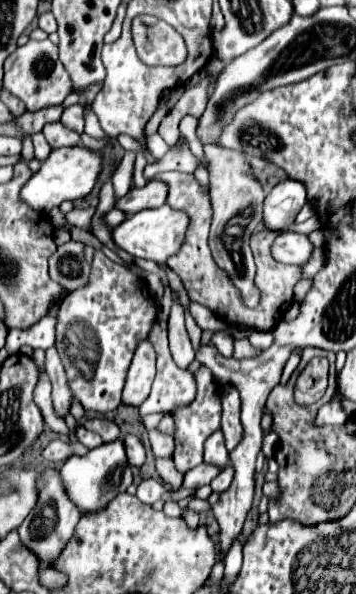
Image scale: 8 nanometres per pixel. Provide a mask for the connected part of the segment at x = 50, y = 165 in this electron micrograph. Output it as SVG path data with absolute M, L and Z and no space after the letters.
M81 145L53 149L47 161L41 165L41 169L33 173L31 179L21 187L19 199L23 199L23 203L33 207L33 211L49 213L53 207L59 207L63 201L75 201L87 197L95 187L99 171L101 171L101 157L97 155L97 151L85 149Z

